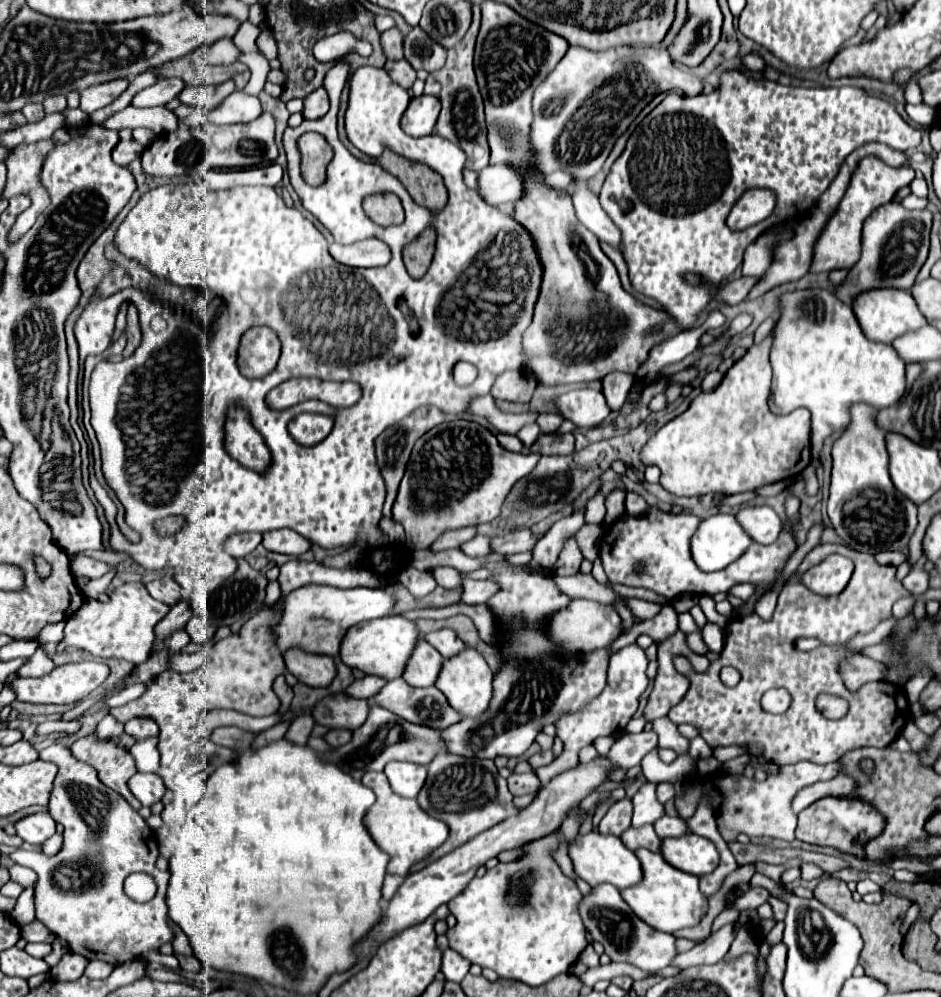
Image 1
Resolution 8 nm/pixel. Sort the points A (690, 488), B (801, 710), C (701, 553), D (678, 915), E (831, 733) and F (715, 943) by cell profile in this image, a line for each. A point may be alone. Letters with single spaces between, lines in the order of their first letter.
A
B E
C
D
F

